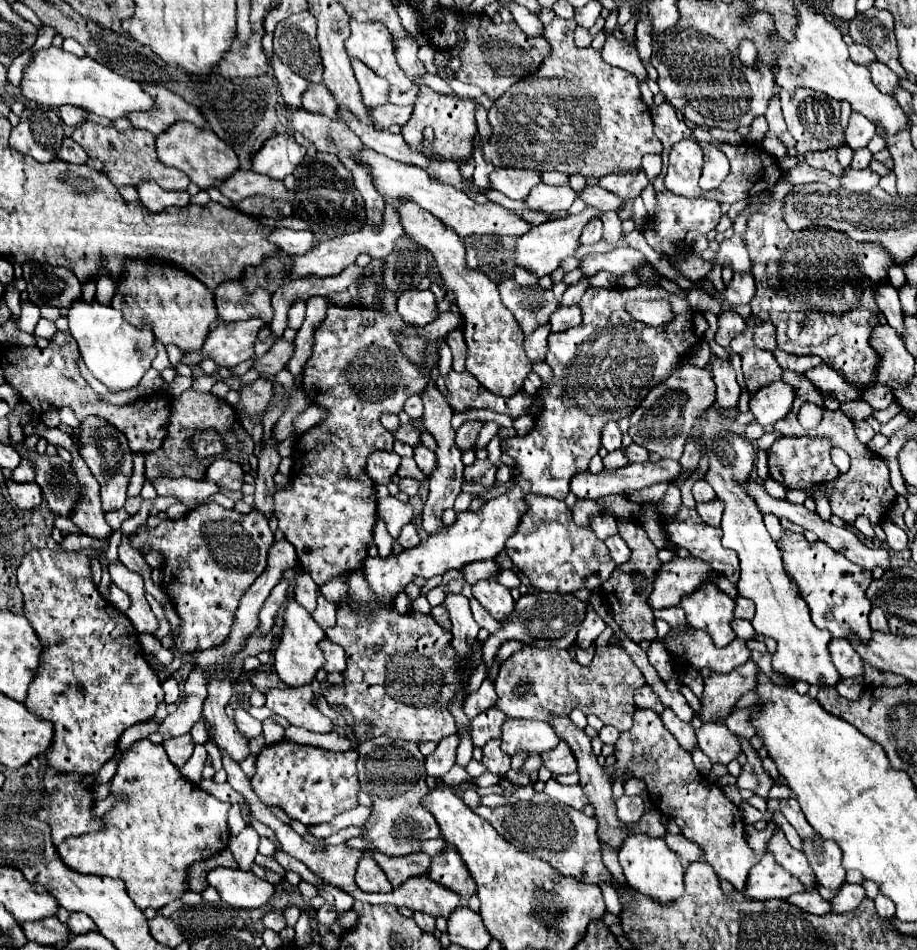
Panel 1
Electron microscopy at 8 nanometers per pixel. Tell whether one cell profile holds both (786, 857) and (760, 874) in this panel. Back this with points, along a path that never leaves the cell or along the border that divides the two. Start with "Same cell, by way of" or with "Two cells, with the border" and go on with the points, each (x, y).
Two cells, with the border (767, 850), (770, 850), (775, 861), (785, 871), (794, 875), (804, 885), (805, 889)

